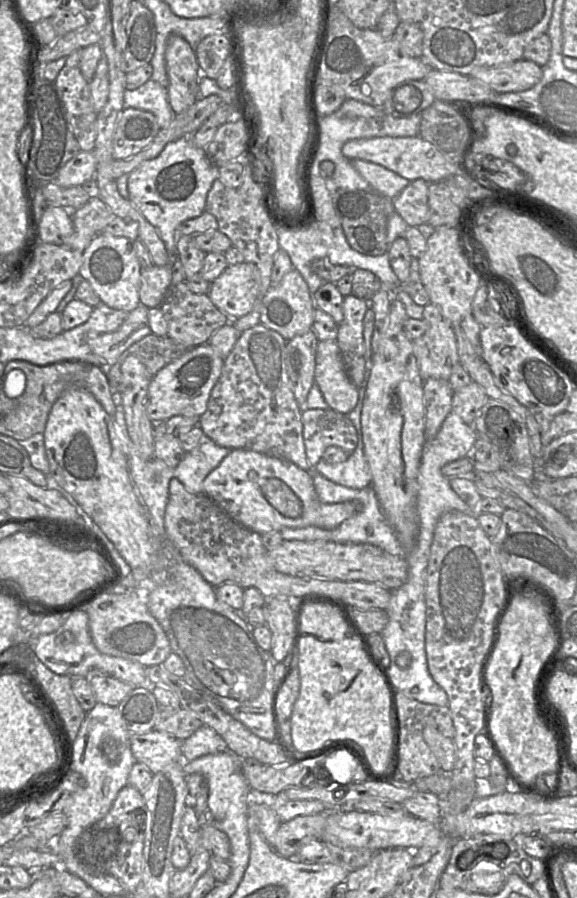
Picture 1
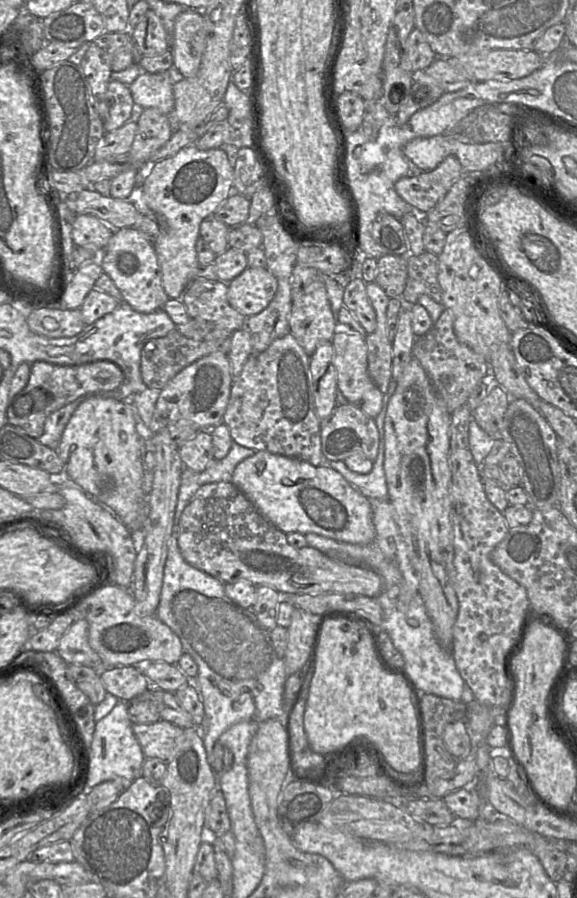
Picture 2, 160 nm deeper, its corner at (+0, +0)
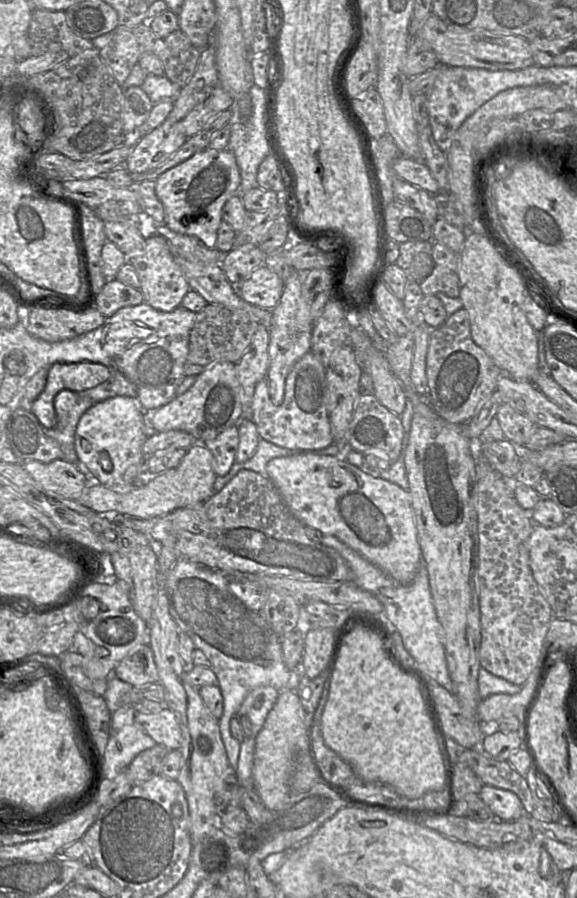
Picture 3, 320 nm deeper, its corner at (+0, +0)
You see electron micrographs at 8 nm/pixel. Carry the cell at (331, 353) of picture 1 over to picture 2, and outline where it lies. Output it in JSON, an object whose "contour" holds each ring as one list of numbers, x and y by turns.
{"contour":[[354,329,349,331,335,333,331,339,333,345,333,364,337,373,337,389,341,393,348,403,356,404,370,417,377,416,382,407,386,393,382,393,380,389,371,380,367,369,367,345,365,341,366,333,360,333]]}

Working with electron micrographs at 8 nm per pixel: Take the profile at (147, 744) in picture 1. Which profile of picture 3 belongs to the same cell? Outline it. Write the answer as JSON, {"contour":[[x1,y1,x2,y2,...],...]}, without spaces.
{"contour":[[164,707,158,713,136,712,134,720,155,741,169,750,178,750,182,742,181,729,173,710]]}

